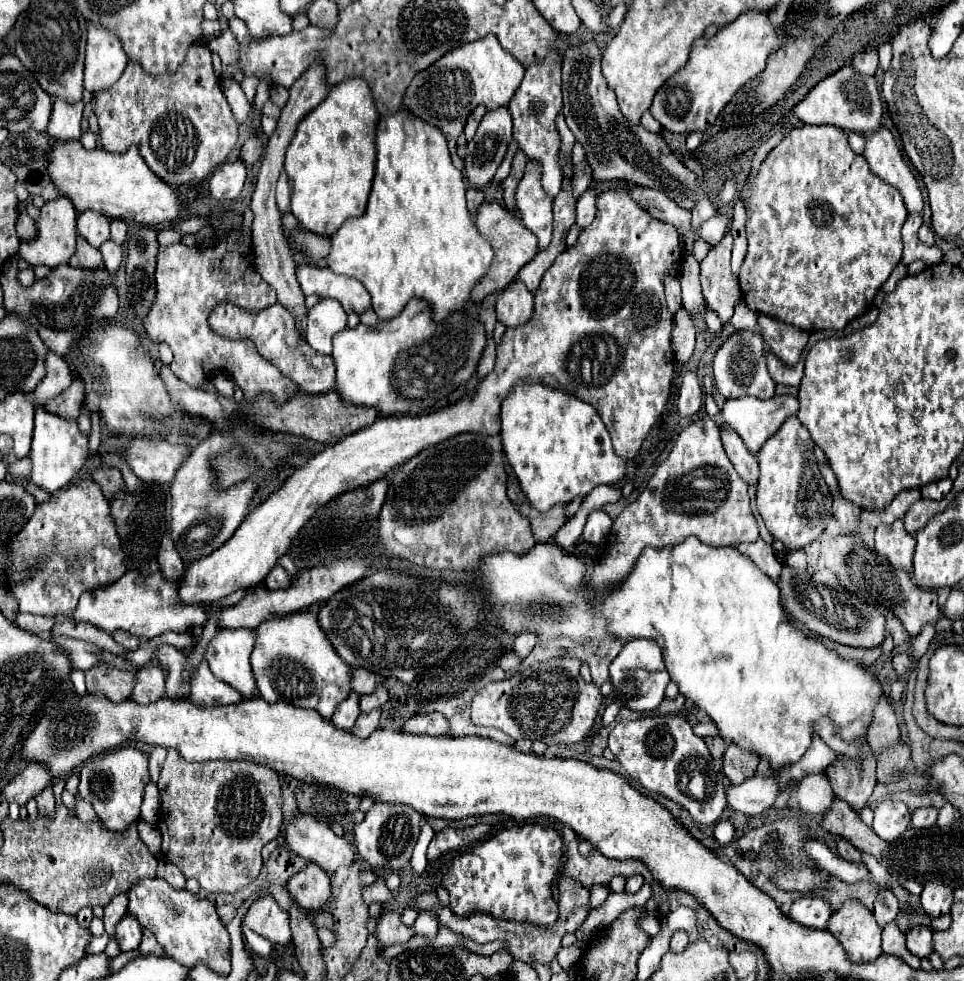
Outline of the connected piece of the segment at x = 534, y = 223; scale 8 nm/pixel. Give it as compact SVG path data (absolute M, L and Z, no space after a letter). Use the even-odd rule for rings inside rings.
M529 160L525 174L515 192L515 204L521 212L521 220L539 238L539 250L545 250L551 242L553 226L553 198L541 188L543 166L539 160Z

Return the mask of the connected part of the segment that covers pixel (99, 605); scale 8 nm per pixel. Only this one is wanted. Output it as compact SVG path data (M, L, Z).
M125 572L121 578L107 586L99 586L91 592L81 594L71 618L75 622L89 622L107 634L115 630L125 630L141 638L155 638L163 632L191 632L197 626L205 624L207 606L183 604L177 598L177 586L163 578L161 572L143 576L139 572Z

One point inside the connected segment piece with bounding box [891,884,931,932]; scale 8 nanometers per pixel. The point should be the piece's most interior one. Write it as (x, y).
(910, 914)

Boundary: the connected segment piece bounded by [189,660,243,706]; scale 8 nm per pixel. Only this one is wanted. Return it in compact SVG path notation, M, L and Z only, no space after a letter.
M203 660L193 676L193 684L191 684L191 702L195 704L201 704L201 706L227 706L227 704L237 704L243 700L243 694L225 684L225 682L219 682L207 662Z

